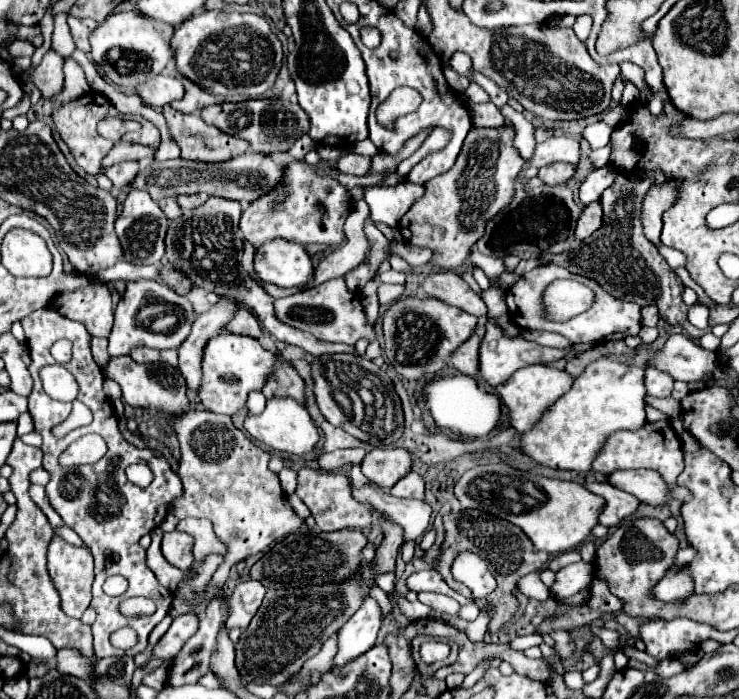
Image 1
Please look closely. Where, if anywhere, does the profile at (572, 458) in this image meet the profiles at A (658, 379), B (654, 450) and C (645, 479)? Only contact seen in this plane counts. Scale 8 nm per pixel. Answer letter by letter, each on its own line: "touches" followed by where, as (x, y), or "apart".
A: touches (644, 383)
B: touches (608, 437)
C: apart

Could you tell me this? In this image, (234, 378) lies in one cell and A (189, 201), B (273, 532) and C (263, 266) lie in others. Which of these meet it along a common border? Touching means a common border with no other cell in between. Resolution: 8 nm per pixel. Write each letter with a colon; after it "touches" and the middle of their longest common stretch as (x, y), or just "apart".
A: apart
B: touches (216, 412)
C: apart

